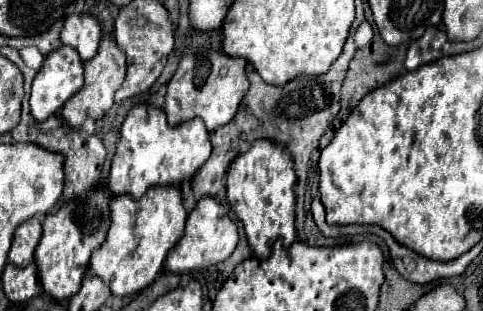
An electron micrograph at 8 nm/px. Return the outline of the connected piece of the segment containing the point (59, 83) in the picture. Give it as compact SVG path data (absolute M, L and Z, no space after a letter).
M62 45L60 49L54 49L52 53L46 55L38 75L34 77L32 83L32 95L30 95L30 109L36 121L46 121L46 117L54 115L56 111L62 109L62 105L80 91L80 87L84 85L84 77L82 77L82 59L80 55L72 49Z

